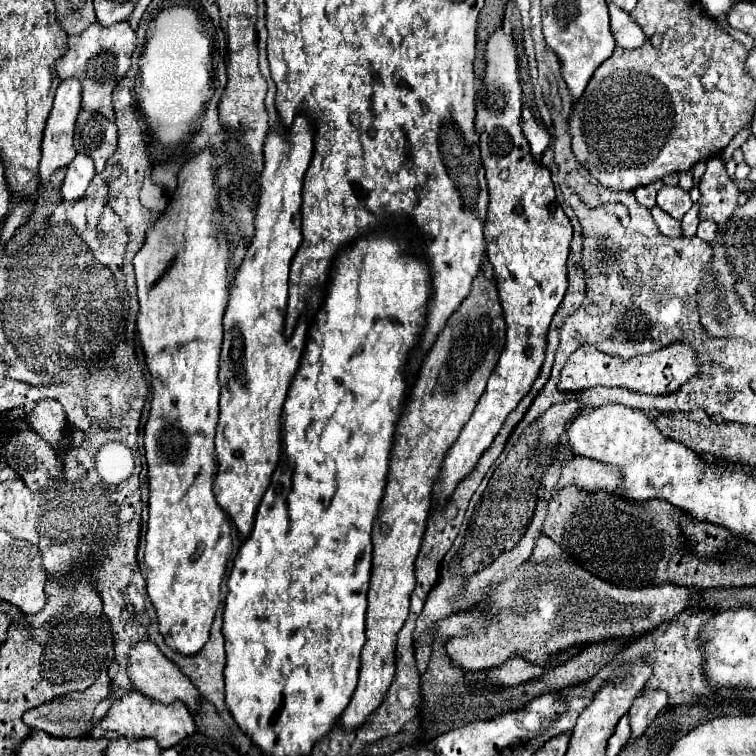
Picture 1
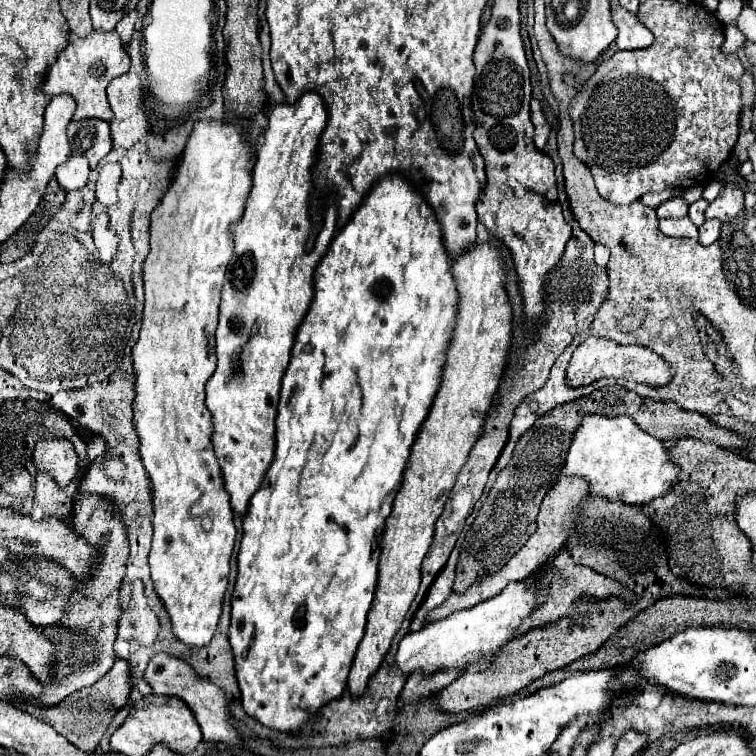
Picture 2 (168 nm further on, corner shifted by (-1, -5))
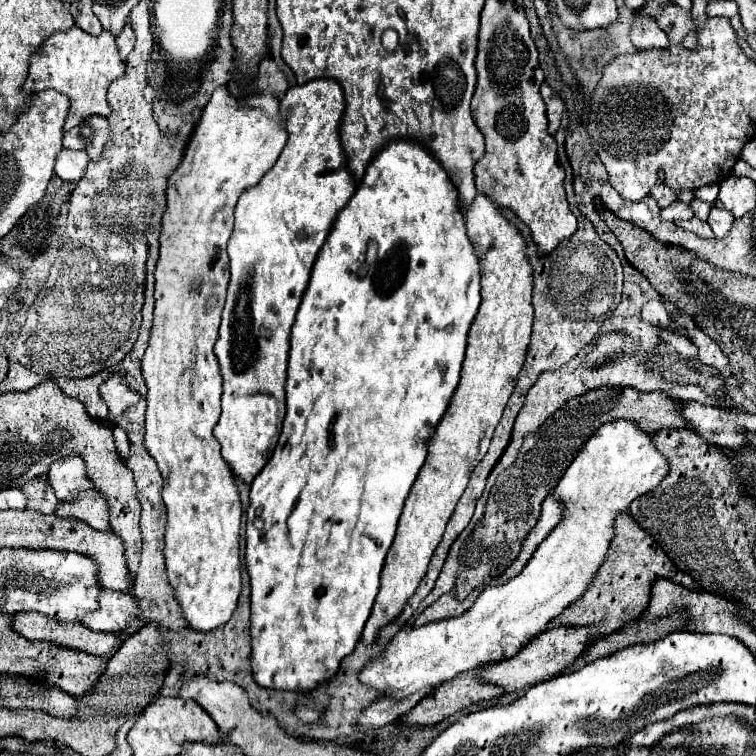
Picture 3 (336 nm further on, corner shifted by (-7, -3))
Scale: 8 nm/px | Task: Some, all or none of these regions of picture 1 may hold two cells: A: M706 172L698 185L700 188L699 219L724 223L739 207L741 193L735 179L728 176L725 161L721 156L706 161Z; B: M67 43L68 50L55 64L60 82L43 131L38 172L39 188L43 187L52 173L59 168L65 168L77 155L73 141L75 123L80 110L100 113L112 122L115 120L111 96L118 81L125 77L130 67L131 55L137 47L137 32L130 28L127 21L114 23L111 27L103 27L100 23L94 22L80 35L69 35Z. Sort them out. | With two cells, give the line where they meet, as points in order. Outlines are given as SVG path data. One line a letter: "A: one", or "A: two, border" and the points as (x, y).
A: one
B: two, border (60, 81), (72, 77), (80, 83), (81, 109)

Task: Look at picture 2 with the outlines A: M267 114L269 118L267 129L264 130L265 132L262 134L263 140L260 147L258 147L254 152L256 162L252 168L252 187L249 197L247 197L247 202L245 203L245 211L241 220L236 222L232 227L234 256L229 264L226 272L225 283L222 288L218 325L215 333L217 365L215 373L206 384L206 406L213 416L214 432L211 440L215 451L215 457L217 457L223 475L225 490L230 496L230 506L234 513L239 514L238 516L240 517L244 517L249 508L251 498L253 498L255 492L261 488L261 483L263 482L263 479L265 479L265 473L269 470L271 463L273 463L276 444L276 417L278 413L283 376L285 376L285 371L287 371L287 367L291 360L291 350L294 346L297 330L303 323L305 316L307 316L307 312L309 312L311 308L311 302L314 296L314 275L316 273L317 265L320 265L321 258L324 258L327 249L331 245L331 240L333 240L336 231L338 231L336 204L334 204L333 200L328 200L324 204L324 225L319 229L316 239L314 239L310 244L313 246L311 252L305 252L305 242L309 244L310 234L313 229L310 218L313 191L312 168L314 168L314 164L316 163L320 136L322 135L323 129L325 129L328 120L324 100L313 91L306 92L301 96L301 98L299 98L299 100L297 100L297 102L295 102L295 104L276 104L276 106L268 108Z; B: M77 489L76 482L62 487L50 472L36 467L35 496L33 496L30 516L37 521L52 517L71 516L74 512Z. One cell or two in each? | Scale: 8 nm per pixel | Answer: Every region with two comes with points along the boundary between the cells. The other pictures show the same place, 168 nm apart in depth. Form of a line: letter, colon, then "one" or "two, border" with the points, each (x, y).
A: one
B: one

